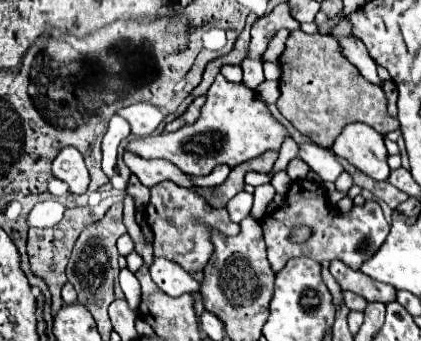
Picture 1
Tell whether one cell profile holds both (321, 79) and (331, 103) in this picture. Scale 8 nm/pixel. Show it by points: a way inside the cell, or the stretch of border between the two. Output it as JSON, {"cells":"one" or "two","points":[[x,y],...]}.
{"cells":"one","points":[[325,93]]}

